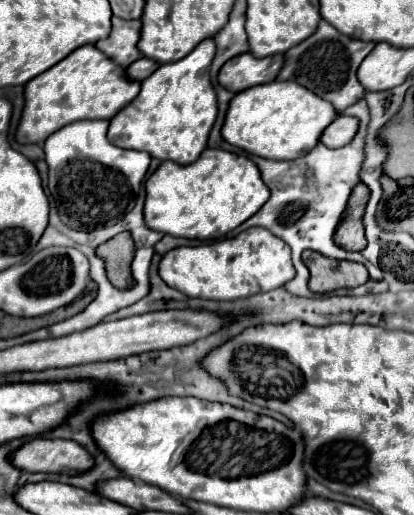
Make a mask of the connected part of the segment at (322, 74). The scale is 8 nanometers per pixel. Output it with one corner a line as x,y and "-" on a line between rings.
321,20
317,30
307,40
299,42
283,54
285,62
277,74
277,80
293,80
303,88
315,92
319,98
331,102
337,112
343,112
347,106
355,104
365,94
363,86
357,80
357,68
363,58
373,50
373,46
375,44
371,42
349,38
325,20

